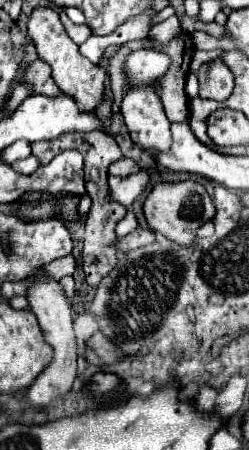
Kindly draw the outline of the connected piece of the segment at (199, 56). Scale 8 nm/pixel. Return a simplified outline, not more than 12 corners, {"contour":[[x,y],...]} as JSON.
{"contour":[[194,51],[190,73],[196,73],[200,65],[210,63],[220,51]]}

